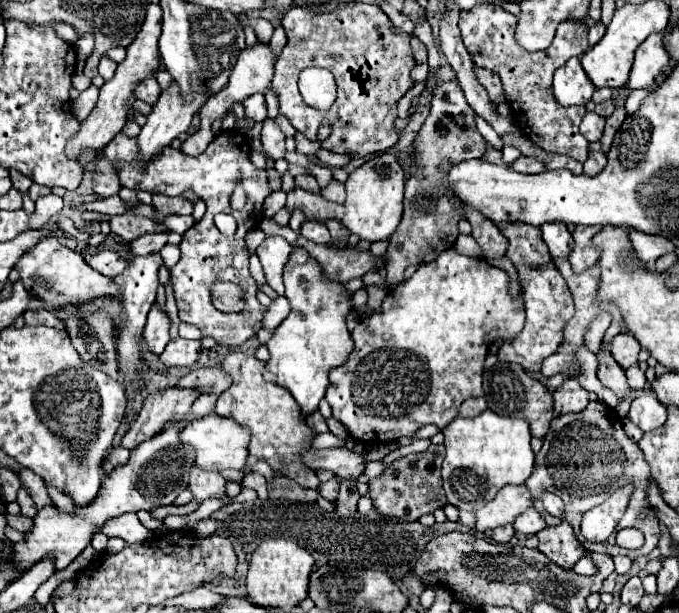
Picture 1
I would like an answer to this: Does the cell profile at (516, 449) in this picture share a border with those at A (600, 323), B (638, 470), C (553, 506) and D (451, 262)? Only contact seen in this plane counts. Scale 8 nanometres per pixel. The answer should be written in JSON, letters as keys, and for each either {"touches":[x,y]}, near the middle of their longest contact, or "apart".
{"A":"apart","B":{"touches":[532,469]},"C":"apart","D":{"touches":[449,424]}}

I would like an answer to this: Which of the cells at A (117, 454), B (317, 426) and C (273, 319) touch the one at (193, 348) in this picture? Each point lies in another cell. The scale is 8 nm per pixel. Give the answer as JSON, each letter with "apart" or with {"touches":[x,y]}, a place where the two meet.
{"A":"apart","B":"apart","C":"apart"}

